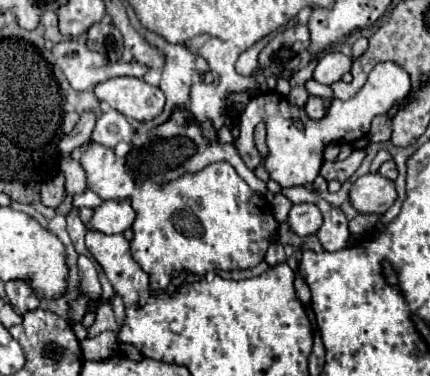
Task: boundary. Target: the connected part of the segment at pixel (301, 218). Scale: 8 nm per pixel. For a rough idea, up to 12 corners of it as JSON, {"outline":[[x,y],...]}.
{"outline":[[294,204],[288,226],[298,236],[316,234],[322,214],[316,204]]}

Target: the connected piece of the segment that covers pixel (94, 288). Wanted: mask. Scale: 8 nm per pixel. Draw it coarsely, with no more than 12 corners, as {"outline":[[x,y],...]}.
{"outline":[[78,256],[82,294],[98,300],[102,288],[96,268],[86,256]]}

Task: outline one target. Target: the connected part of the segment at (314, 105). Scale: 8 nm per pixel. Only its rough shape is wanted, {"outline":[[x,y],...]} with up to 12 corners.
{"outline":[[310,96],[304,110],[312,120],[324,116],[322,98]]}

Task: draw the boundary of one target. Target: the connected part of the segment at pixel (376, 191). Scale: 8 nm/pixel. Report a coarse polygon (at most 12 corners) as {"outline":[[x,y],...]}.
{"outline":[[360,176],[350,204],[360,214],[384,214],[396,200],[394,182]]}

